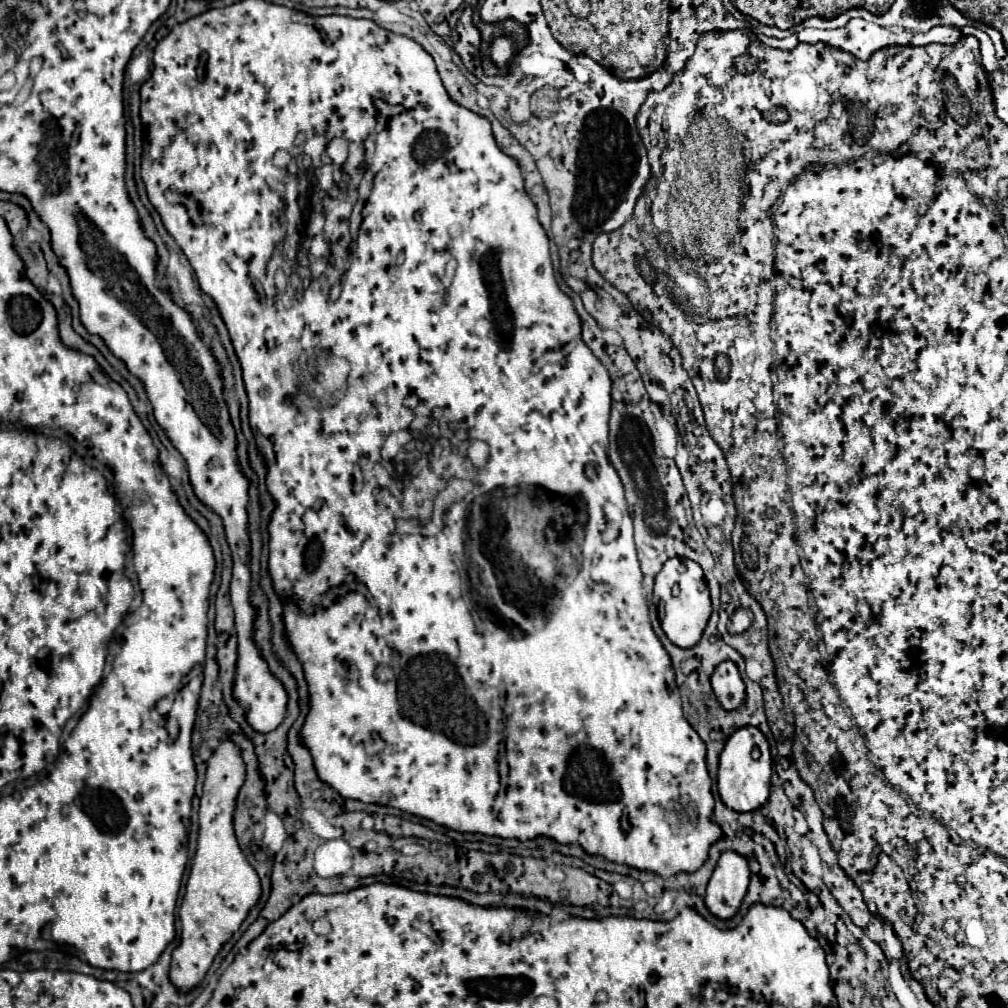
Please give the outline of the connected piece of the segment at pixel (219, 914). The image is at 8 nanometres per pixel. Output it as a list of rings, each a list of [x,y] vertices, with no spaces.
[[[220,740],[220,746],[214,750],[210,762],[208,762],[208,772],[204,780],[204,794],[200,798],[200,832],[198,832],[198,846],[196,854],[192,860],[186,892],[178,910],[180,922],[182,922],[182,936],[180,944],[172,952],[172,968],[170,968],[170,980],[178,990],[190,990],[194,988],[204,974],[208,972],[214,956],[220,952],[222,944],[230,940],[230,936],[240,928],[244,922],[248,910],[258,902],[260,898],[260,878],[256,870],[246,862],[236,838],[234,838],[234,828],[232,828],[232,816],[234,816],[234,798],[238,796],[238,786],[242,786],[244,770],[242,770],[242,758],[238,758],[238,746],[232,742]]]

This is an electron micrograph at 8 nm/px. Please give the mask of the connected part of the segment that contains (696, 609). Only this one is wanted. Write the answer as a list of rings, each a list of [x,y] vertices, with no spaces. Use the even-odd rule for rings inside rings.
[[[670,558],[656,576],[654,604],[658,604],[658,608],[660,608],[660,618],[662,618],[660,622],[662,622],[662,630],[666,632],[668,640],[682,648],[694,646],[698,642],[698,638],[702,636],[702,630],[712,612],[710,592],[708,592],[702,568],[694,560],[688,560],[688,558]],[[674,584],[680,586],[678,596],[672,594]]]

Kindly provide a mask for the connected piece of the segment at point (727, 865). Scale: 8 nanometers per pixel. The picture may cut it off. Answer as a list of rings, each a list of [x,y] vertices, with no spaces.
[[[734,852],[722,854],[708,882],[708,890],[704,898],[706,908],[714,916],[722,920],[730,920],[738,912],[748,892],[748,884],[750,884],[750,868],[746,858]]]

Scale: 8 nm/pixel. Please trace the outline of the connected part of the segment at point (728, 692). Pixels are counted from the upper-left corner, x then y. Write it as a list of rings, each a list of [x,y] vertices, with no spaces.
[[[726,660],[712,672],[712,688],[724,710],[736,710],[744,702],[744,682],[734,662]]]

